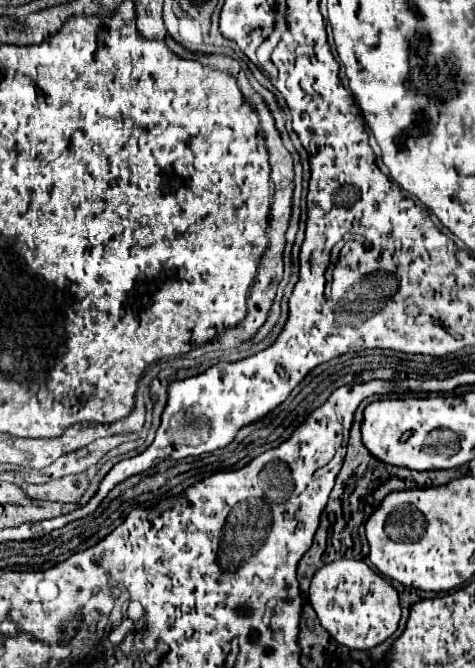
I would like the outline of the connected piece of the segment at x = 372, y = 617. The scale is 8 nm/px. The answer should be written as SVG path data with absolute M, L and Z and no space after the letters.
M338 559L326 564L312 577L310 603L322 627L350 649L372 649L386 641L400 621L398 591L364 561Z

